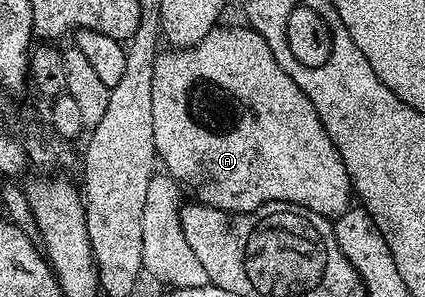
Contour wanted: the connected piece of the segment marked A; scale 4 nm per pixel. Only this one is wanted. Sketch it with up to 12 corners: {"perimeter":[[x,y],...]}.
{"perimeter":[[250,27],[154,64],[164,172],[198,202],[330,219],[347,165]]}

